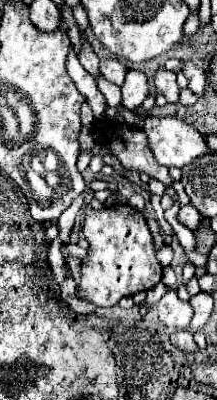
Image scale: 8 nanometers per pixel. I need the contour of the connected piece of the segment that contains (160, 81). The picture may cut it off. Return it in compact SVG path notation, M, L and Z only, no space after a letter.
M161 69L155 73L155 87L159 89L159 93L165 95L167 103L177 103L179 101L179 85L177 85L177 77L173 71Z

